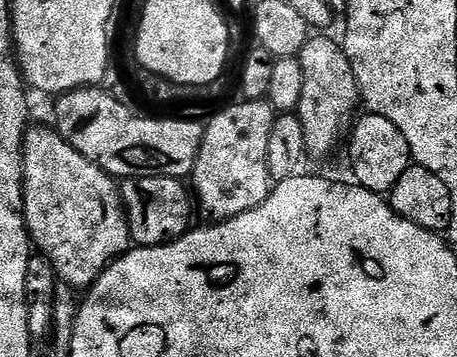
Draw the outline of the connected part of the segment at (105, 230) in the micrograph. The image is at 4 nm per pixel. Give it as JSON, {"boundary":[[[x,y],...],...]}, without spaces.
{"boundary":[[[32,125],[28,129],[25,140],[23,141],[23,219],[27,221],[27,232],[31,235],[34,249],[42,257],[48,258],[51,261],[51,266],[55,269],[58,281],[75,287],[76,291],[83,292],[90,288],[103,275],[108,264],[120,258],[121,255],[126,254],[132,245],[129,224],[127,223],[127,210],[123,207],[123,195],[121,193],[120,183],[112,178],[111,175],[106,174],[96,162],[91,162],[85,156],[81,156],[81,152],[77,152],[77,148],[70,146],[60,136],[58,129],[52,128],[50,125],[48,126]]]}

